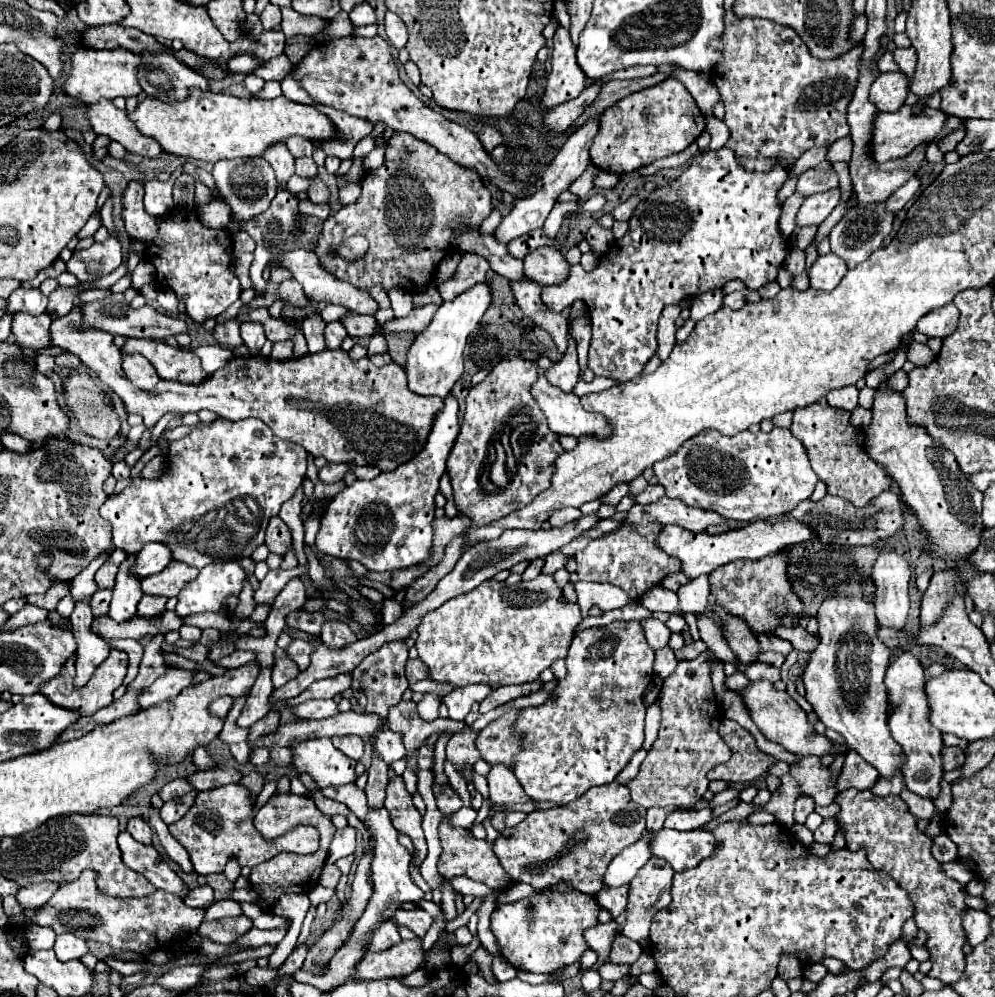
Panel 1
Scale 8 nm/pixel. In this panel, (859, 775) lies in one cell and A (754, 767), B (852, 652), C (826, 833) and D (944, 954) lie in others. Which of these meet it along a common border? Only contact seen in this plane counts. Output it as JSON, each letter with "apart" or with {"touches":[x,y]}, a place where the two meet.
{"A":"apart","B":{"touches":[866,761]},"C":"apart","D":{"touches":[855,788]}}

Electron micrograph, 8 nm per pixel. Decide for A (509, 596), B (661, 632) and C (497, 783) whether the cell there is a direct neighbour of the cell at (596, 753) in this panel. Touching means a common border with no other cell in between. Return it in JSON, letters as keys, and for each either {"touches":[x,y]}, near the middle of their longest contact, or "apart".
{"A":{"touches":[569,645]},"B":{"touches":[646,638]},"C":{"touches":[526,792]}}

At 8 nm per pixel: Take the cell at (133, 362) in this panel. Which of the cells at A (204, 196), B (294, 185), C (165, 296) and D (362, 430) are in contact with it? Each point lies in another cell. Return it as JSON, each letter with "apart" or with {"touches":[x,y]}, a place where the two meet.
{"A":"apart","B":"apart","C":"apart","D":{"touches":[130,380]}}

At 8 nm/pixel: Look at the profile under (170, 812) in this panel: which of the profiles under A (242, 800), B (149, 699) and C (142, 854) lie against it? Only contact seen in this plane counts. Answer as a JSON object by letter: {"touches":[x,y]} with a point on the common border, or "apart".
{"A":{"touches":[187,810]},"B":"apart","C":"apart"}

